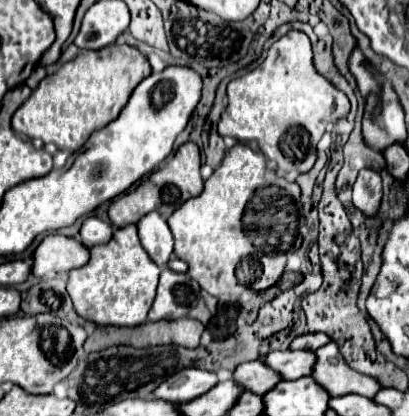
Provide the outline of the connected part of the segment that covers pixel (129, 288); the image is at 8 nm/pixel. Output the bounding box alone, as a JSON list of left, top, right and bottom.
[67,225,159,327]

